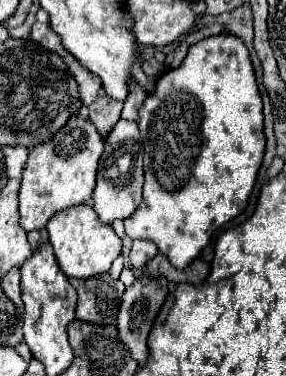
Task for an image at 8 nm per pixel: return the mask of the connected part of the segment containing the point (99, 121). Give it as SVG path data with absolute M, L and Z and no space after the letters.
M99 90L97 100L89 104L89 118L97 126L101 136L107 136L109 130L117 124L121 116L121 108L123 108L123 102L117 102L111 96L103 94L103 90Z

